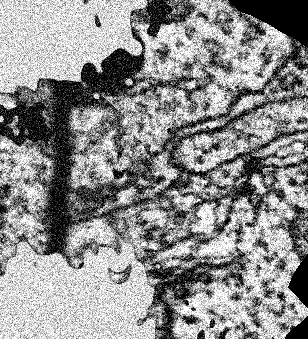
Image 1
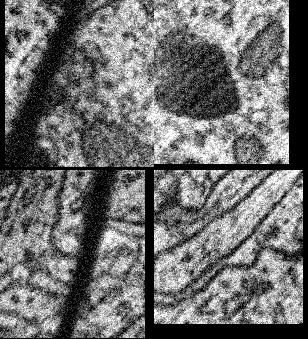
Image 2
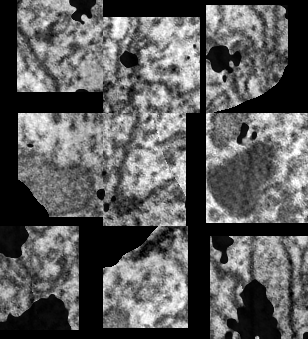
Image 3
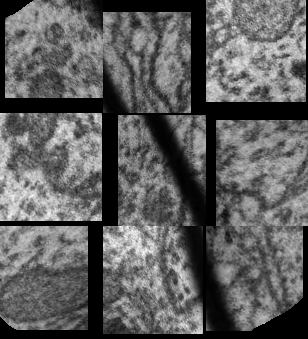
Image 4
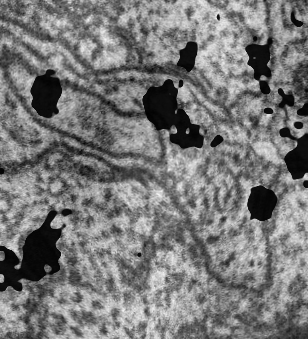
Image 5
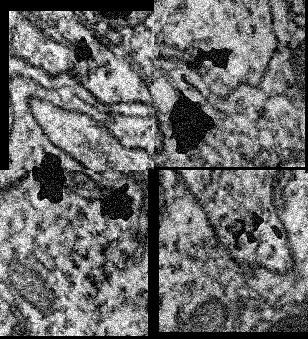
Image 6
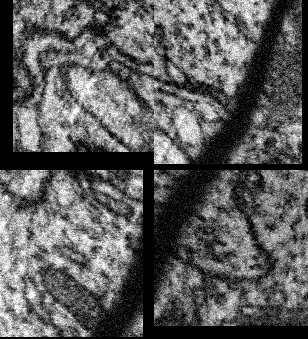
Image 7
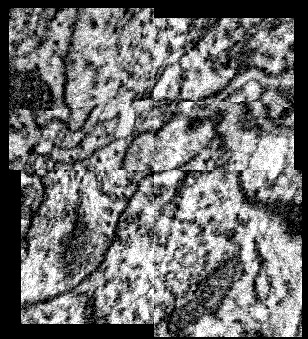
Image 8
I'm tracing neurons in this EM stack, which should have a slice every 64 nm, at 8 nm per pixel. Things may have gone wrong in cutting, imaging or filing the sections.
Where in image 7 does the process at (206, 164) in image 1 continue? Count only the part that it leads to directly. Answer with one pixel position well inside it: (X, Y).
(105, 94)

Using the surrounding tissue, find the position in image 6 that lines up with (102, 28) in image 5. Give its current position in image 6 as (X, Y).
(110, 58)

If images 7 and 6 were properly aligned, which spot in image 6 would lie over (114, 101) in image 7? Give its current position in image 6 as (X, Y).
(91, 145)

